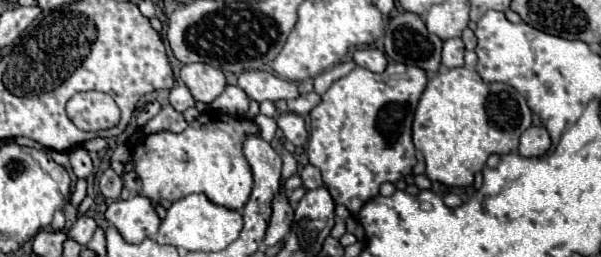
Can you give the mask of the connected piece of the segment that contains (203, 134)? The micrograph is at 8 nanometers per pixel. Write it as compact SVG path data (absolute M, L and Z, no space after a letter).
M201 113L183 133L159 131L145 137L143 147L133 149L135 173L141 179L143 195L157 205L157 213L163 219L165 209L159 205L159 199L177 201L191 193L203 193L213 203L227 209L243 209L251 195L251 167L243 159L243 139L247 135L259 135L259 127L245 117L227 115L225 119L213 119L207 113Z

